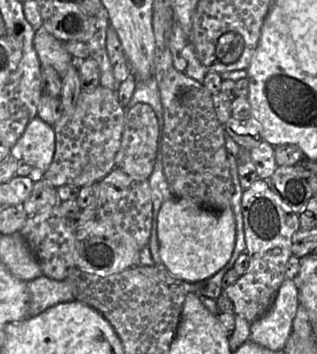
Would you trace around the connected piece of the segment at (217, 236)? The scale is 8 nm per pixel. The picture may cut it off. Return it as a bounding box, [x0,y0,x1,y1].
[157,197,236,282]

